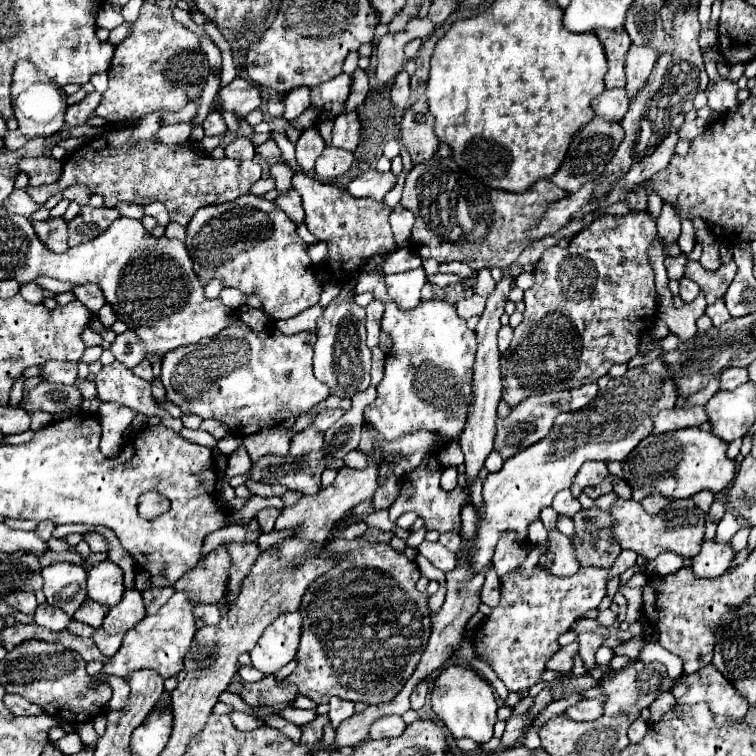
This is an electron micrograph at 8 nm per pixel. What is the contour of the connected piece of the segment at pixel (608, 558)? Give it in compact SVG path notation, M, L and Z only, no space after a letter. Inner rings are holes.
M580 510L572 520L576 524L572 548L576 548L576 560L580 560L580 566L610 568L622 548L612 540L612 516L608 516L608 510Z

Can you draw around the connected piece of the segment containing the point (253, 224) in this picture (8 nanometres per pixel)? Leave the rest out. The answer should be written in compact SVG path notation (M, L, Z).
M244 194L228 204L204 206L186 226L186 248L190 252L194 272L206 286L208 280L218 278L228 288L238 288L246 296L258 296L266 314L274 320L292 318L306 308L318 304L322 284L316 280L314 264L306 252L304 240L296 234L296 224L274 204L252 194Z

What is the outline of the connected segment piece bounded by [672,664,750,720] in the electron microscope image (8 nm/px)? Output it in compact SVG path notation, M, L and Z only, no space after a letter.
M712 666L684 674L682 682L672 690L678 704L698 704L708 702L710 710L718 716L730 716L742 720L748 712L748 700L736 692L736 688Z

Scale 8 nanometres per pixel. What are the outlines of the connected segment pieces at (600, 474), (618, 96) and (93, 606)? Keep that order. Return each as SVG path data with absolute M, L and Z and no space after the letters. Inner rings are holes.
M586 462L586 464L582 466L582 470L578 472L574 484L580 484L582 488L586 488L586 486L596 486L596 484L600 484L602 480L606 480L608 474L610 474L610 470L608 470L606 462Z
M606 90L596 100L596 114L608 120L622 120L628 112L628 96L624 90Z
M86 598L86 602L84 602L84 604L78 608L78 612L74 614L74 620L84 622L84 624L88 624L88 626L92 626L92 628L100 628L100 626L102 626L102 620L104 620L106 614L108 614L108 610L110 610L110 606L98 604L98 602L94 602L92 598Z

